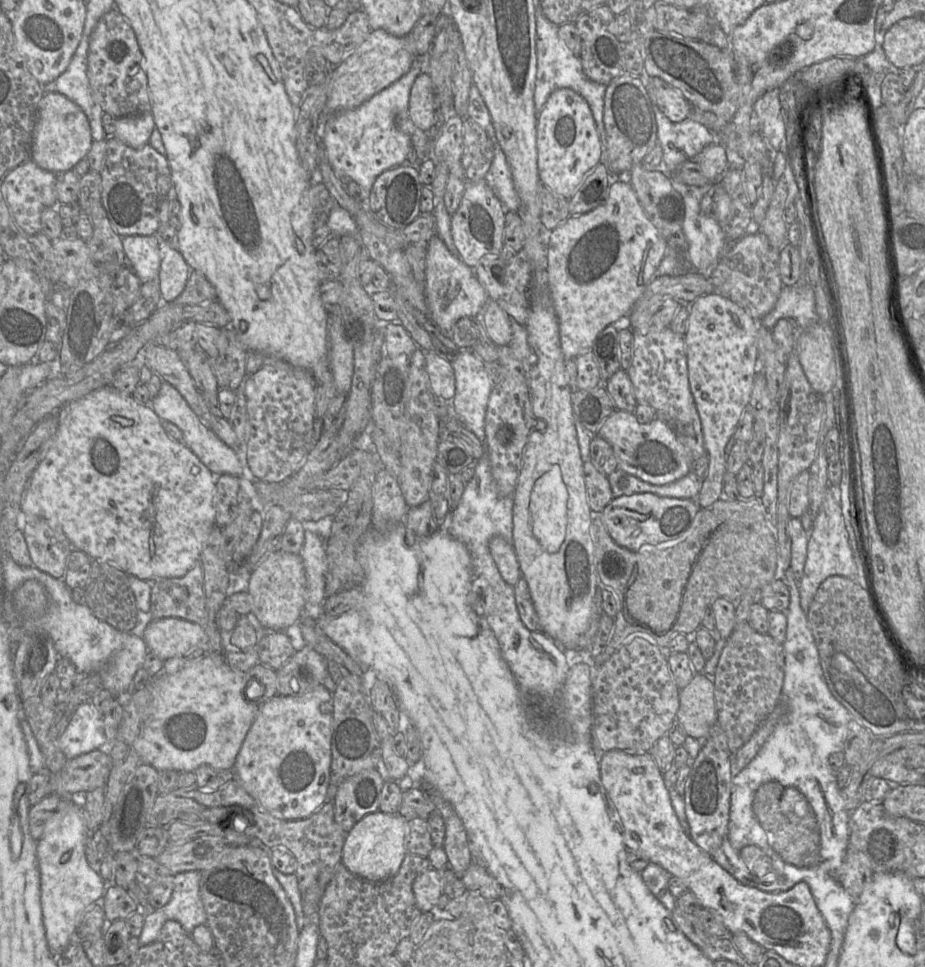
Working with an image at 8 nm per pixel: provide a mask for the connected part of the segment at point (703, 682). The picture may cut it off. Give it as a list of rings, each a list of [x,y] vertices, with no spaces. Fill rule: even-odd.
[[[696,673],[679,693],[676,720],[687,736],[699,739],[703,744],[717,725],[714,691],[712,676]]]

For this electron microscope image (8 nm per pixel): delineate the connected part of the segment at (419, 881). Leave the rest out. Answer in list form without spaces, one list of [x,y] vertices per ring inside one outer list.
[[[430,868],[413,881],[415,903],[422,913],[430,912],[443,893],[441,872]]]

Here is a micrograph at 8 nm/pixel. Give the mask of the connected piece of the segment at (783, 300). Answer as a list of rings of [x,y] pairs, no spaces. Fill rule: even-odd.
[[[810,284],[783,286],[774,308],[758,323],[771,330],[779,319],[789,317],[797,319],[801,330],[819,322],[815,293]]]

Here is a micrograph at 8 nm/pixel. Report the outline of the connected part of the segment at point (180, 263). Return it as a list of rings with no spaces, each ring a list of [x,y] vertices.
[[[164,245],[159,270],[162,303],[174,301],[184,290],[191,268],[173,245]]]

